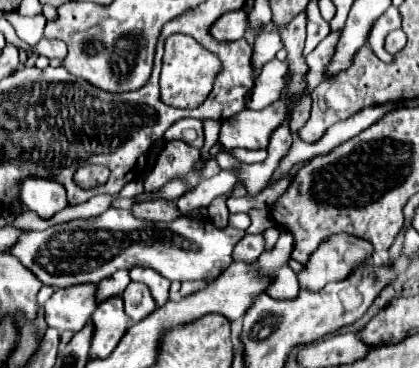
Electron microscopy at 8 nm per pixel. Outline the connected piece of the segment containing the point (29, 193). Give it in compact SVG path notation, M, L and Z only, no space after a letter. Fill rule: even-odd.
M44 178L24 180L20 186L20 198L28 206L28 210L32 210L44 220L52 218L56 212L68 206L64 186Z

